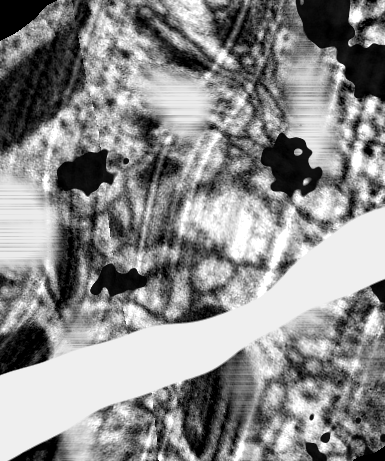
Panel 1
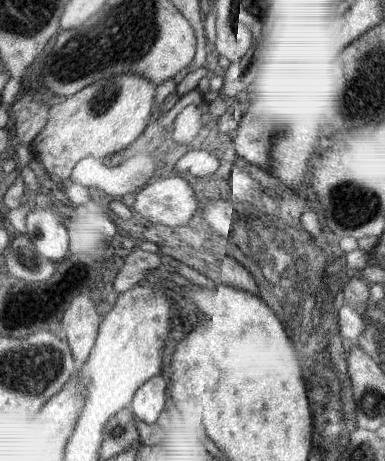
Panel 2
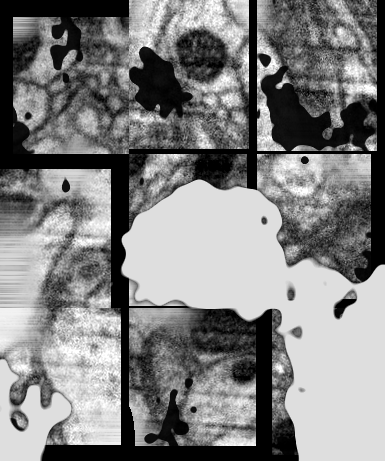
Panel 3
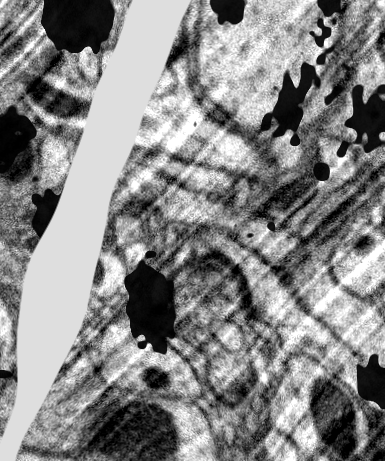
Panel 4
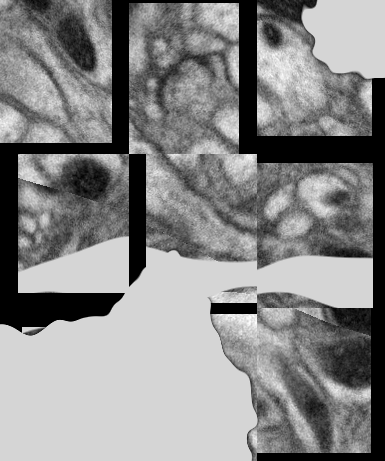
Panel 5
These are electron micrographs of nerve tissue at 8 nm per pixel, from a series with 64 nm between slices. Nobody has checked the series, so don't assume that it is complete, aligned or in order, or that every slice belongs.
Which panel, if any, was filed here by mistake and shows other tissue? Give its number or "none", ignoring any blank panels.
1

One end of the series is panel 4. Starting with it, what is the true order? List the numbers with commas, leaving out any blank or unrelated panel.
4, 5, 3, 2

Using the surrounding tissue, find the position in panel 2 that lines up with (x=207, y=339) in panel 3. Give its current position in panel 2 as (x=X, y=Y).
(x=80, y=69)

